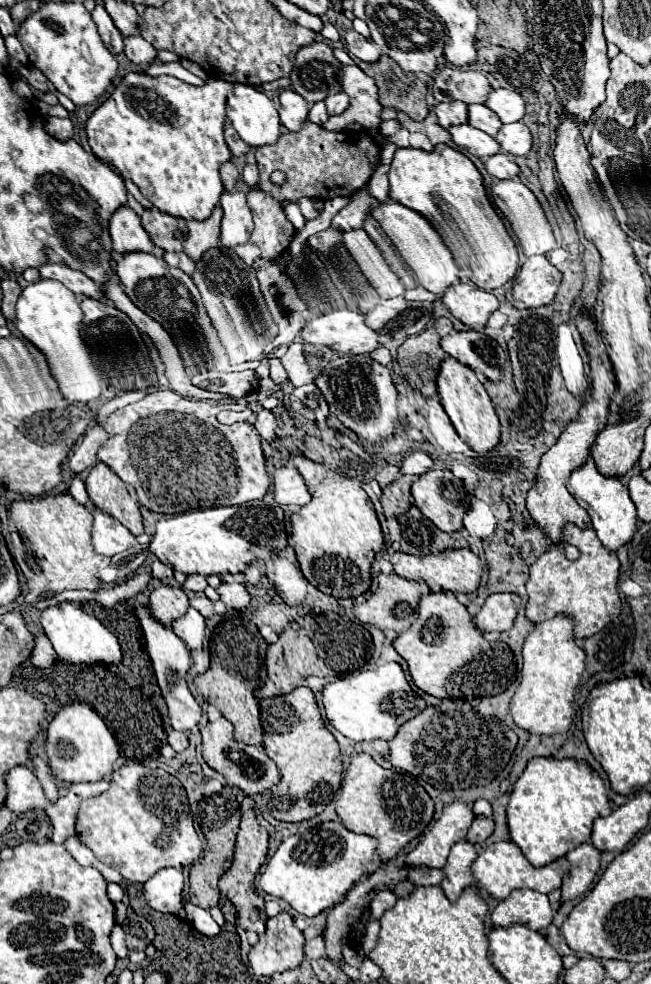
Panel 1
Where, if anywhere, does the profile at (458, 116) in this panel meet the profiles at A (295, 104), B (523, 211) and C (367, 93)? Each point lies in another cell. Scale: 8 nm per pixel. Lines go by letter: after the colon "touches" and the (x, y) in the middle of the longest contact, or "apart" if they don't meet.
A: apart
B: apart
C: apart

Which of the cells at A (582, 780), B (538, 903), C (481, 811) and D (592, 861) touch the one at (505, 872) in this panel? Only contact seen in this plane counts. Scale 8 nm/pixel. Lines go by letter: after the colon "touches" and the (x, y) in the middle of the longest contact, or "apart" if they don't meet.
A: touches (529, 861)
B: touches (523, 888)
C: apart
D: touches (567, 870)

